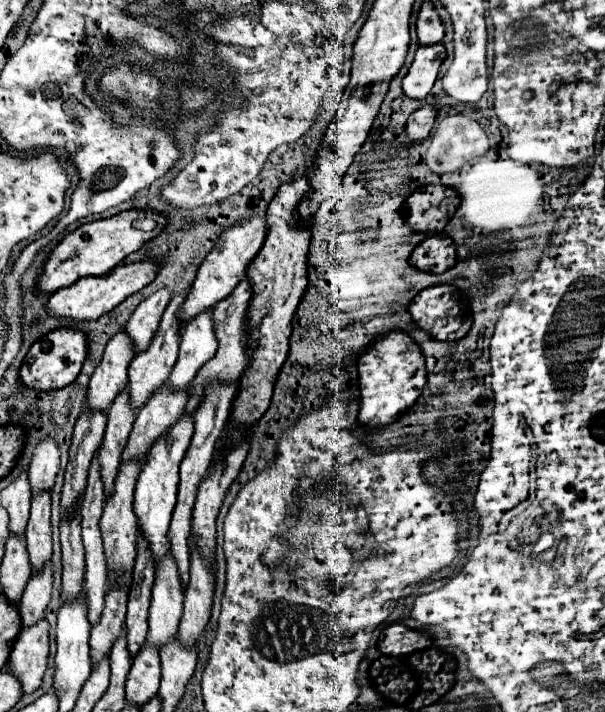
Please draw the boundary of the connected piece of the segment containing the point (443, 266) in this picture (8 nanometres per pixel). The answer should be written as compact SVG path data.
M445 234L425 238L409 256L409 264L413 268L429 274L443 274L455 264L455 260L455 244Z

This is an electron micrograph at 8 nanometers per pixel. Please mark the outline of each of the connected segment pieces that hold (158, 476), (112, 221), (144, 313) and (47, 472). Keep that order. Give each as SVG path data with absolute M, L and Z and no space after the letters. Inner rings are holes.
M183 412L179 416L179 420L151 446L141 474L137 478L137 486L135 486L135 514L139 520L139 528L143 532L143 536L149 540L149 544L153 544L153 554L163 556L163 552L167 550L167 532L169 532L169 522L171 522L171 514L175 508L175 498L177 498L177 484L179 484L179 464L189 448L193 436L193 414Z
M127 210L127 212L121 212L121 214L117 214L113 218L107 218L107 220L97 220L97 222L91 222L91 224L83 224L75 232L67 234L53 248L53 252L49 254L49 258L43 264L41 274L37 276L37 288L41 292L45 292L45 294L53 294L59 288L73 286L79 278L85 278L85 276L107 276L117 264L121 264L121 260L125 256L135 252L141 244L145 244L153 236L157 236L163 226L165 226L165 218L161 214L157 214L157 212L151 212L151 210L145 210L145 212ZM145 214L155 214L155 224L157 226L151 232L139 230L135 226L137 218L143 218Z
M163 286L147 300L143 300L137 306L137 310L131 314L125 330L133 338L133 346L137 348L137 352L141 352L141 348L145 348L145 344L149 344L149 340L153 338L153 332L157 332L161 312L165 312L169 300L171 300L171 292L169 288Z
M45 436L33 452L31 464L29 464L29 482L33 492L37 492L37 488L53 488L55 484L55 476L59 472L59 446L51 436Z

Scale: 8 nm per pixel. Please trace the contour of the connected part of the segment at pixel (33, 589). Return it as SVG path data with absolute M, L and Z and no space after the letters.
M45 562L39 572L35 572L21 596L21 618L23 626L35 624L45 614L45 608L51 600L51 586L53 586L53 564Z

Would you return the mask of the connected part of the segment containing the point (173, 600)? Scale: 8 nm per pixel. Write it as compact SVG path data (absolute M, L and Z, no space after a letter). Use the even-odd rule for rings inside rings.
M169 550L161 560L157 560L157 568L155 568L147 642L153 640L155 644L163 646L165 640L171 640L177 634L179 618L183 612L181 592L183 592L183 584L181 584L179 568Z

